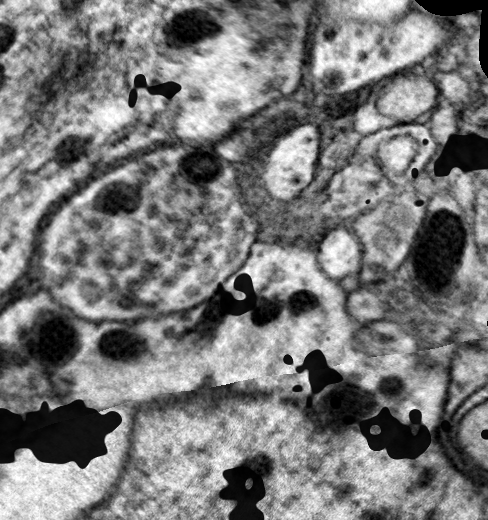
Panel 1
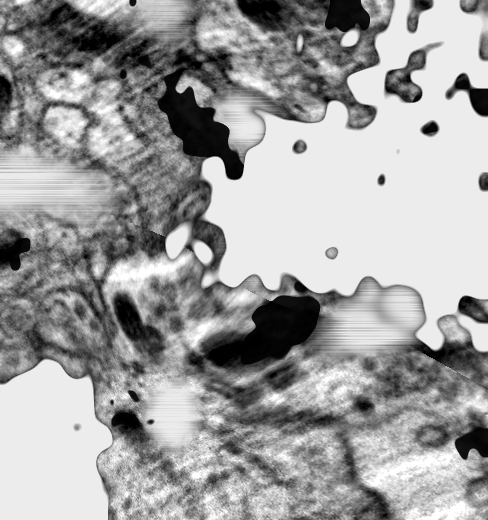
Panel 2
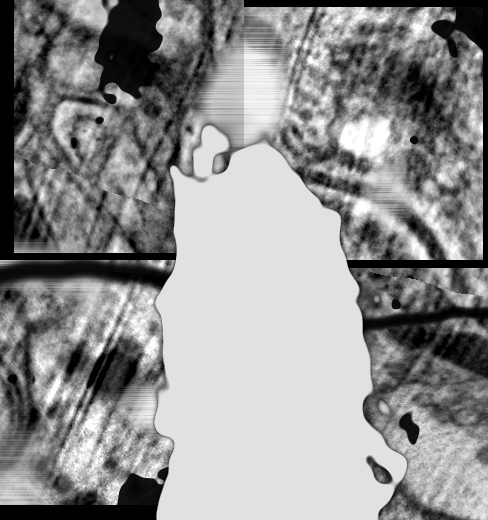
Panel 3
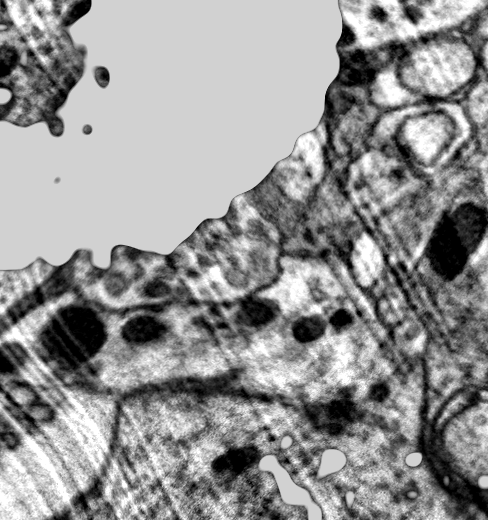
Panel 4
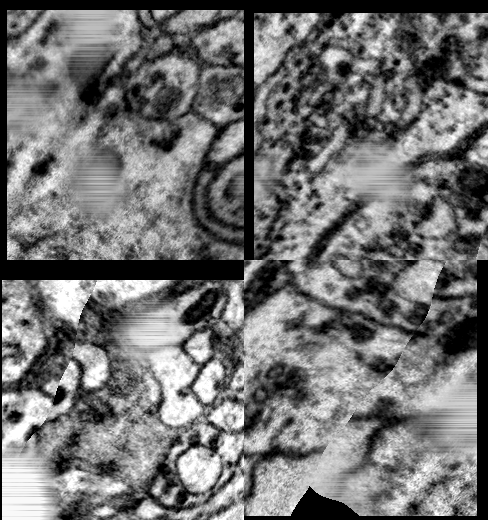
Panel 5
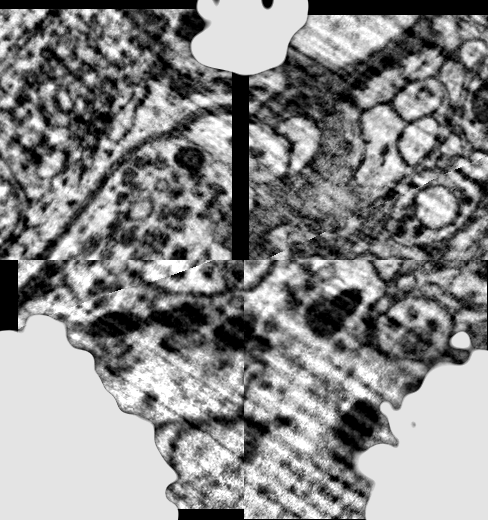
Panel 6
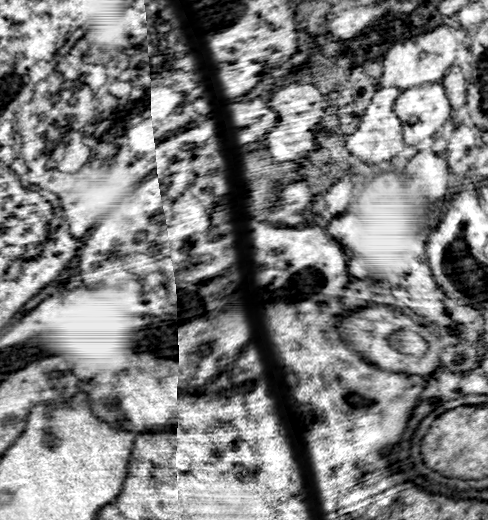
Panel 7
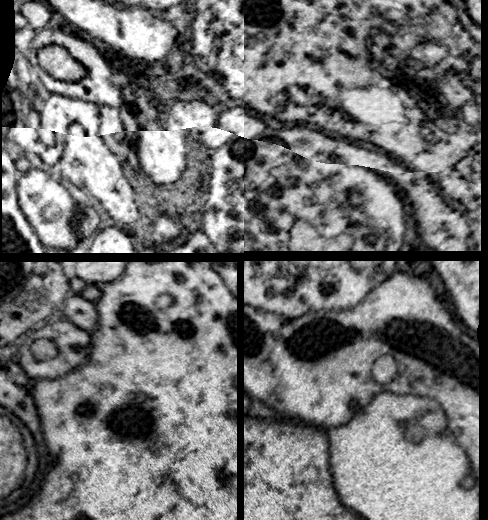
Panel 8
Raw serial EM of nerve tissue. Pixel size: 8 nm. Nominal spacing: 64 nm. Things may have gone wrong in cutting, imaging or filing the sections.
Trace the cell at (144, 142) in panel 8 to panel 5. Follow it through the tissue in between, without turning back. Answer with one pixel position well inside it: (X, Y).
(94, 362)

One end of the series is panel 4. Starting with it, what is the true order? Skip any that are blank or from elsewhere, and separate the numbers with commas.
4, 1, 3, 8, 7, 2, 6, 5

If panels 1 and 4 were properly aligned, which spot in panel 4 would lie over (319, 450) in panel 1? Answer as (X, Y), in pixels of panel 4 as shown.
(313, 446)

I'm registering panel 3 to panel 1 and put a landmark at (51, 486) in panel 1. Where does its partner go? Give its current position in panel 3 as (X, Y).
(435, 462)

